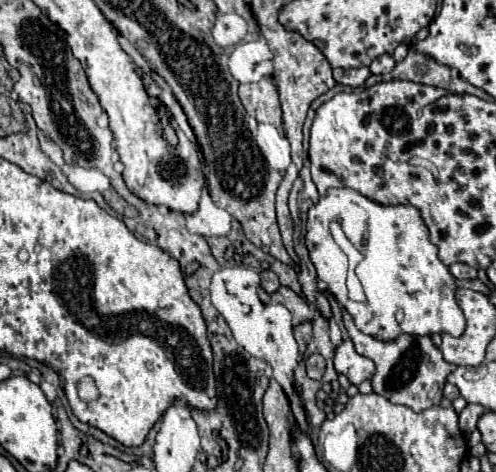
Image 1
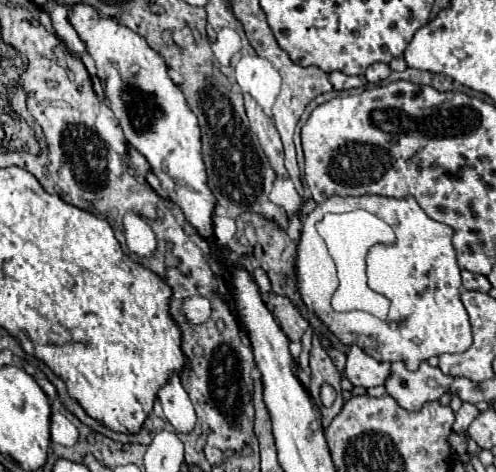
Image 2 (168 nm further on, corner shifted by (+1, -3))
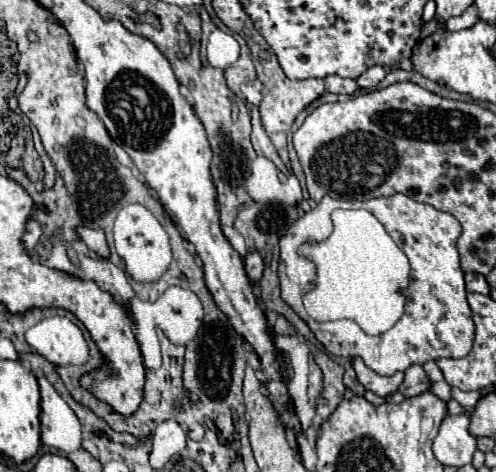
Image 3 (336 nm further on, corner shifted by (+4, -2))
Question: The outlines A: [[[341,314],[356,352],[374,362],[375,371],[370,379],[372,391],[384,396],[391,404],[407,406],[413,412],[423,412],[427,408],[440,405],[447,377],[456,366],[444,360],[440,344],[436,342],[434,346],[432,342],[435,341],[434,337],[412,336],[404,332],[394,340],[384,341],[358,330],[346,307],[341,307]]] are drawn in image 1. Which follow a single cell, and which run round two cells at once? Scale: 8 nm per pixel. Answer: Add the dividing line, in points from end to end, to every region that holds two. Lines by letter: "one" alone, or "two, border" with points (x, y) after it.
A: one

